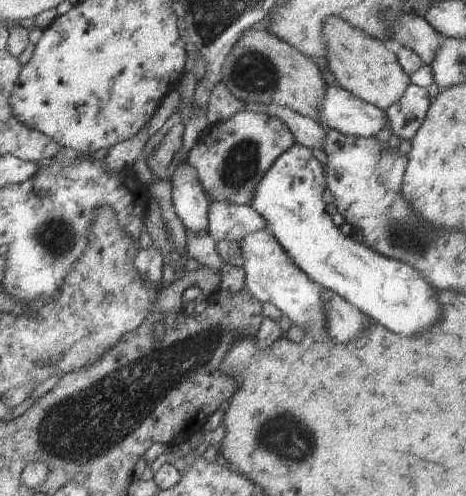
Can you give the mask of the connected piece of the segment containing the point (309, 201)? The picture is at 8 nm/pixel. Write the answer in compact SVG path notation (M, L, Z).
M296 143L268 170L265 178L256 188L251 206L267 219L268 230L282 244L294 263L310 276L310 279L320 286L335 291L370 319L378 319L382 325L388 323L386 327L390 327L390 331L394 333L400 335L422 333L440 317L440 309L432 295L433 291L430 291L429 283L414 268L380 255L354 237L344 235L343 231L334 225L334 221L326 211L326 203L322 199L327 188L326 178L325 166L314 157L311 149Z

